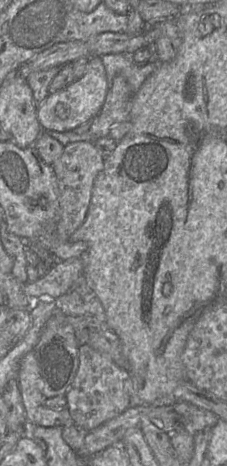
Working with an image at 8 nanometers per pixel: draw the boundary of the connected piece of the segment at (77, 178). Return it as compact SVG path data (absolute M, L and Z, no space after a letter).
M76 141L64 146L62 154L51 166L56 176L61 210L57 234L61 240L67 241L86 218L92 197L92 188L96 177L103 169L104 157L94 142Z

